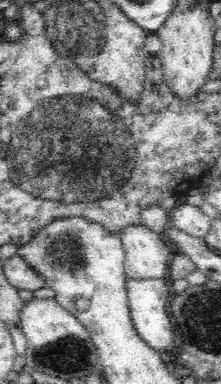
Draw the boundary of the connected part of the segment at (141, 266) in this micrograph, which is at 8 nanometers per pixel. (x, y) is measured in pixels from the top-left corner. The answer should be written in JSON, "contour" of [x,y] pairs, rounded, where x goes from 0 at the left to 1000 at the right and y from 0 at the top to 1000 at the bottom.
{"contour":[[[638,583],[570,589],[538,612],[570,661],[575,724],[760,724],[774,654],[719,609]]]}

